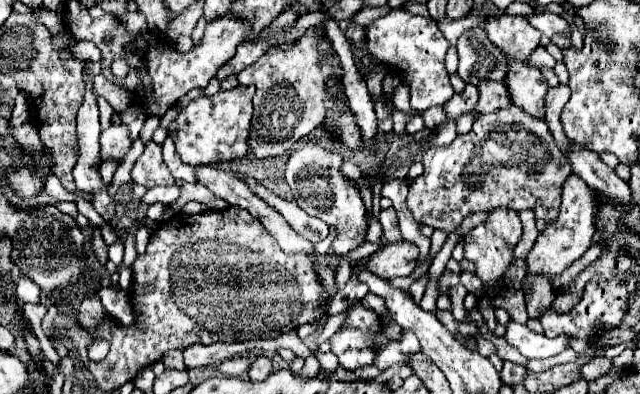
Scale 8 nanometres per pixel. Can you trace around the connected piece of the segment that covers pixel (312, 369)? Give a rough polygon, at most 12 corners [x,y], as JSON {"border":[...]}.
{"border":[[315,356],[305,360],[297,376],[316,376],[320,363]]}

